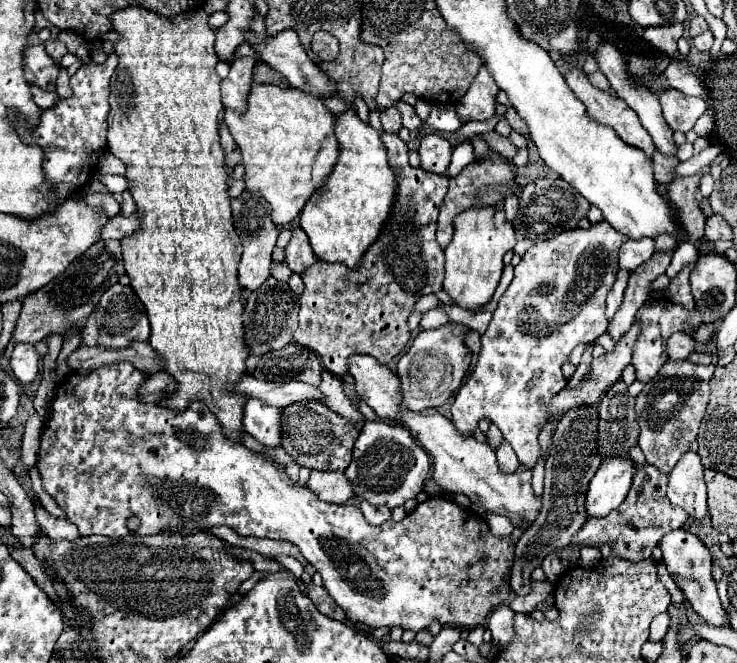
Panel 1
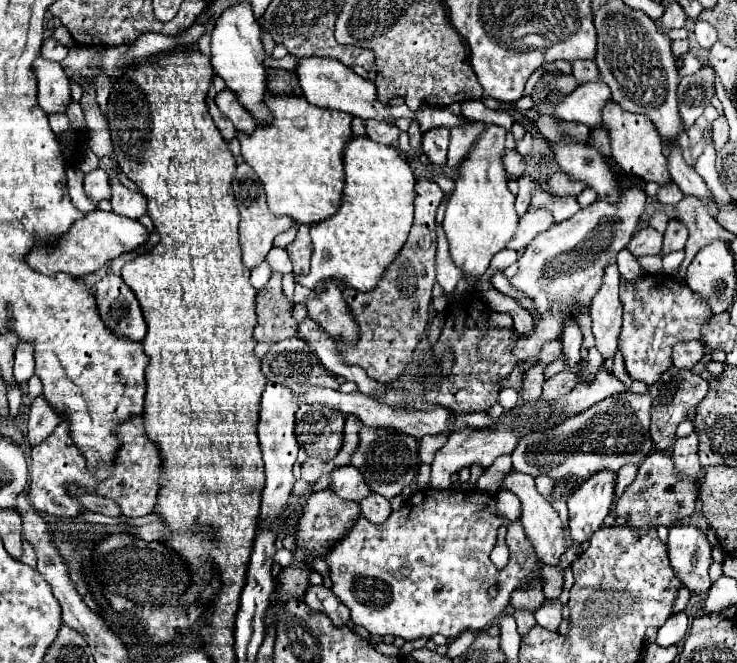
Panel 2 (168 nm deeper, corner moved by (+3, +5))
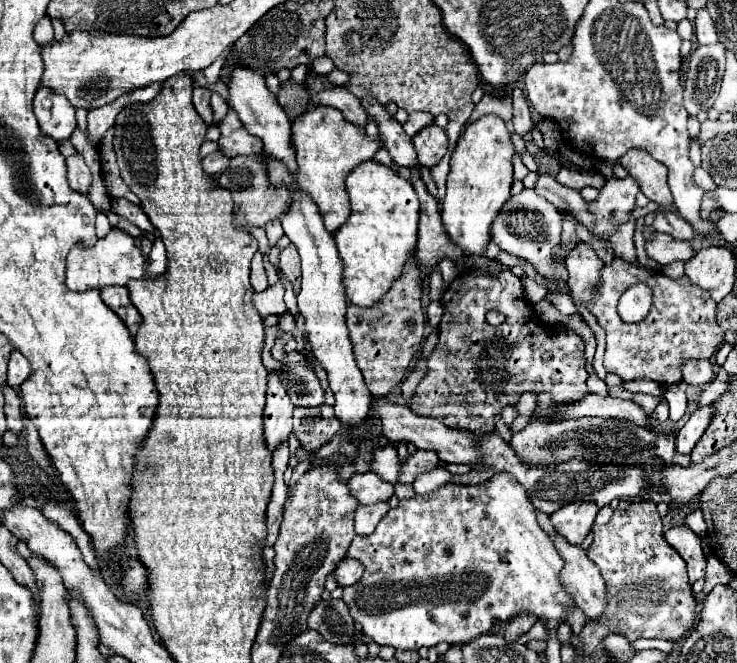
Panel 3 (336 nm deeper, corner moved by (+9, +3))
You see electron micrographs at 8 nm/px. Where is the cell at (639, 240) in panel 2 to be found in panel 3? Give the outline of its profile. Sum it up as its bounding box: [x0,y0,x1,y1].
[645,234,695,264]

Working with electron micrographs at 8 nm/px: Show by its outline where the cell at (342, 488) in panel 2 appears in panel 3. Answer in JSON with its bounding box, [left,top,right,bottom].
[347,472,393,504]

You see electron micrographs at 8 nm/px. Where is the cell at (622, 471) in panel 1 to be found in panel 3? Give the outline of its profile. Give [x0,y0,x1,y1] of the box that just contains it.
[551,502,599,544]

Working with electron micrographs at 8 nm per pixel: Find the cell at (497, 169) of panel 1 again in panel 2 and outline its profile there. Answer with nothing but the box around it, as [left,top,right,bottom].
[437,226,463,294]

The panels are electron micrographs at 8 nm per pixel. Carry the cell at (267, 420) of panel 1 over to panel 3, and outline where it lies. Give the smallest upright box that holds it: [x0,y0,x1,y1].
[263,376,295,454]

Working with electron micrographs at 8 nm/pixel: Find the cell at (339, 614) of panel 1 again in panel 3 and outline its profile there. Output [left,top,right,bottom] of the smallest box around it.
[307,600,353,644]

